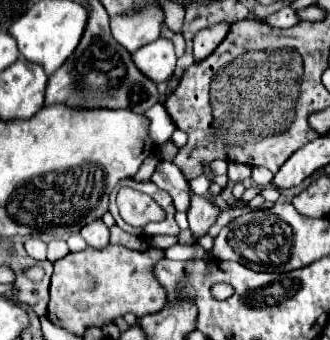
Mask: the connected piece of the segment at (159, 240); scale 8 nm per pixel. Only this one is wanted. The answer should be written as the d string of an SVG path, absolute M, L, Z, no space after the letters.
M151 236L151 238L145 238L149 246L155 246L159 250L167 250L169 246L177 244L177 238L175 236Z

